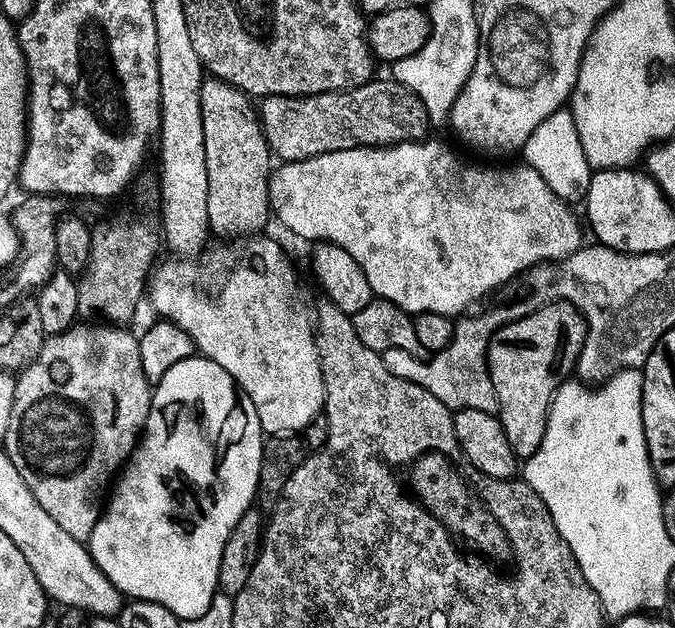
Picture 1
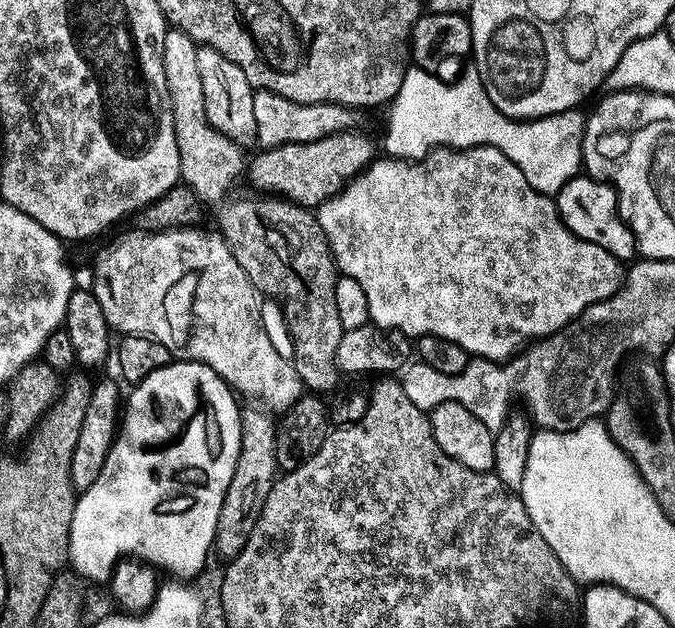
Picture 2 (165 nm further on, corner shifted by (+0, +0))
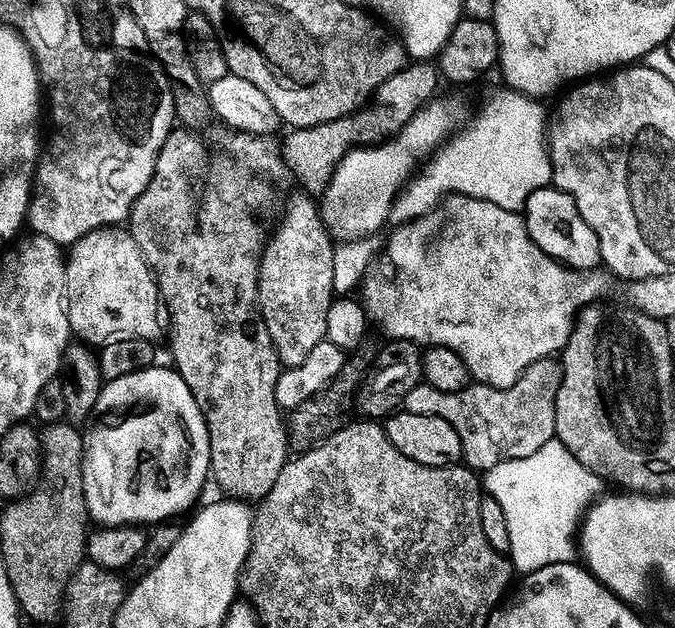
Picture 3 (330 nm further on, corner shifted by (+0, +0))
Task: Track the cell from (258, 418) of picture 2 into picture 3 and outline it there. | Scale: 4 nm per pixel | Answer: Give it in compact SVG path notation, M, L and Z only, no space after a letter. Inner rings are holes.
M183 126L173 127L166 138L162 150L158 154L158 162L154 166L154 174L142 190L142 194L132 203L130 217L130 233L134 242L140 247L146 263L156 278L156 285L160 288L160 298L166 309L166 320L172 323L172 360L178 375L184 379L186 386L194 394L198 406L204 412L204 420L208 423L210 434L210 469L211 479L221 488L225 497L241 502L259 502L264 499L278 479L282 466L290 459L290 445L288 443L288 429L285 417L282 415L280 404L276 401L276 383L282 371L280 356L276 353L274 342L266 330L266 322L260 316L260 305L256 303L258 290L258 270L260 269L260 256L264 252L265 243L270 235L269 229L264 229L268 223L273 223L276 212L276 188L263 176L272 172L282 164L282 148L275 139L266 136L252 136L248 132L233 131L232 141L228 144L228 153L220 152L215 156L208 149L206 141L200 137L199 131Z

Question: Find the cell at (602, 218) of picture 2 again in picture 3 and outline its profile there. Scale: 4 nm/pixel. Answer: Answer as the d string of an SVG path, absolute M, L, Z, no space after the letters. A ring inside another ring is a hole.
M549 186L534 190L524 204L522 215L530 238L548 256L569 268L594 268L601 263L598 234L586 226L582 214L578 214L578 206L574 206L574 198L561 188Z

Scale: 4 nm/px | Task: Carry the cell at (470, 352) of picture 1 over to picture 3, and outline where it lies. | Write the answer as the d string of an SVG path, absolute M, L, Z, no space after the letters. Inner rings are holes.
M552 358L534 361L511 388L492 388L489 384L473 382L461 392L443 392L421 382L404 399L403 411L446 418L462 438L463 463L473 470L487 470L503 460L526 458L556 436L556 389L560 386L562 372L554 361Z

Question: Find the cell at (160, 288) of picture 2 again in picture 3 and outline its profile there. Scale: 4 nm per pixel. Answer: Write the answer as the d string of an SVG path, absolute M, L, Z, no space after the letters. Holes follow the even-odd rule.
M105 226L71 245L66 256L68 269L65 295L68 301L68 321L72 333L85 343L102 346L115 338L133 338L155 341L162 324L162 301L156 278L146 263L140 247L134 242L131 233L118 226Z

